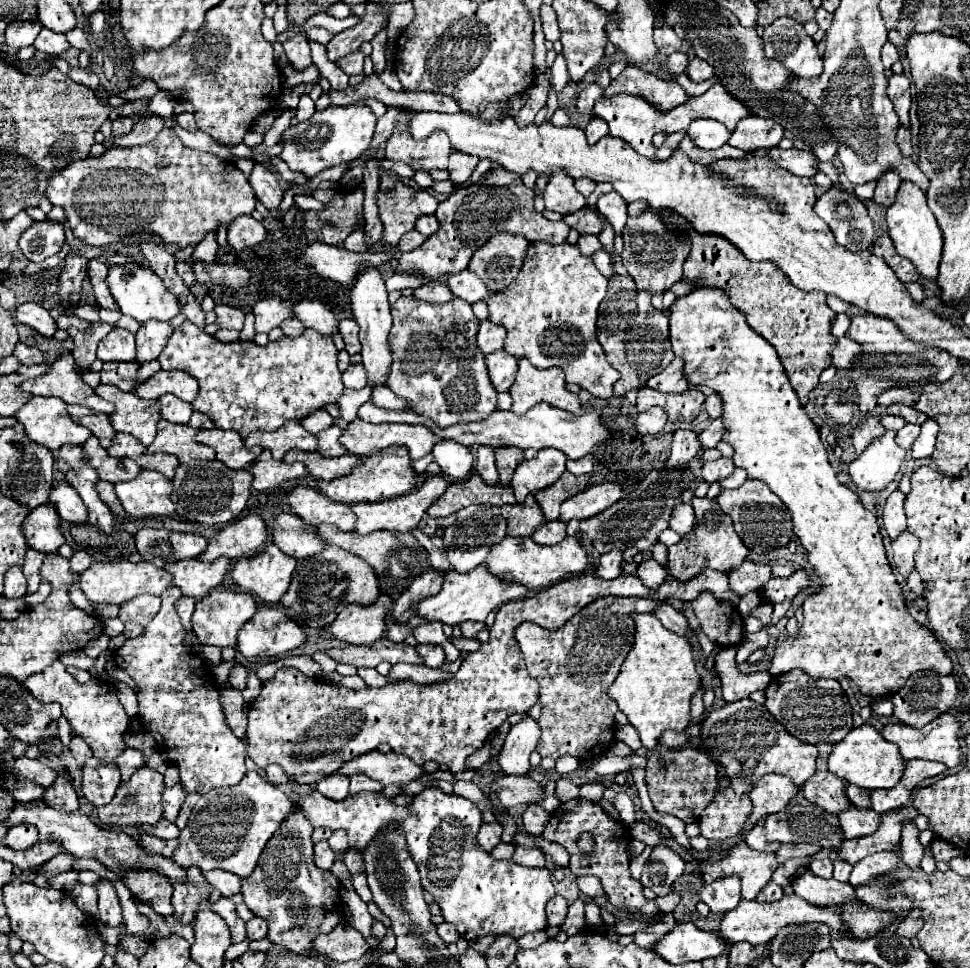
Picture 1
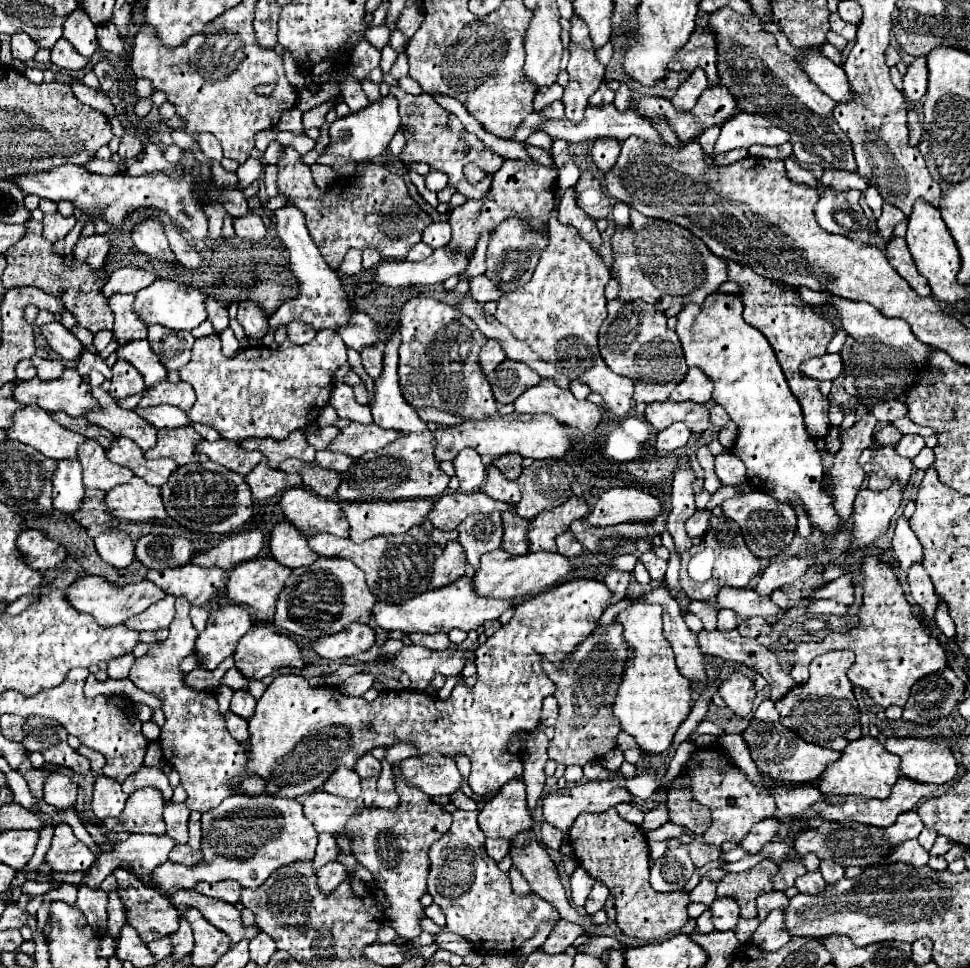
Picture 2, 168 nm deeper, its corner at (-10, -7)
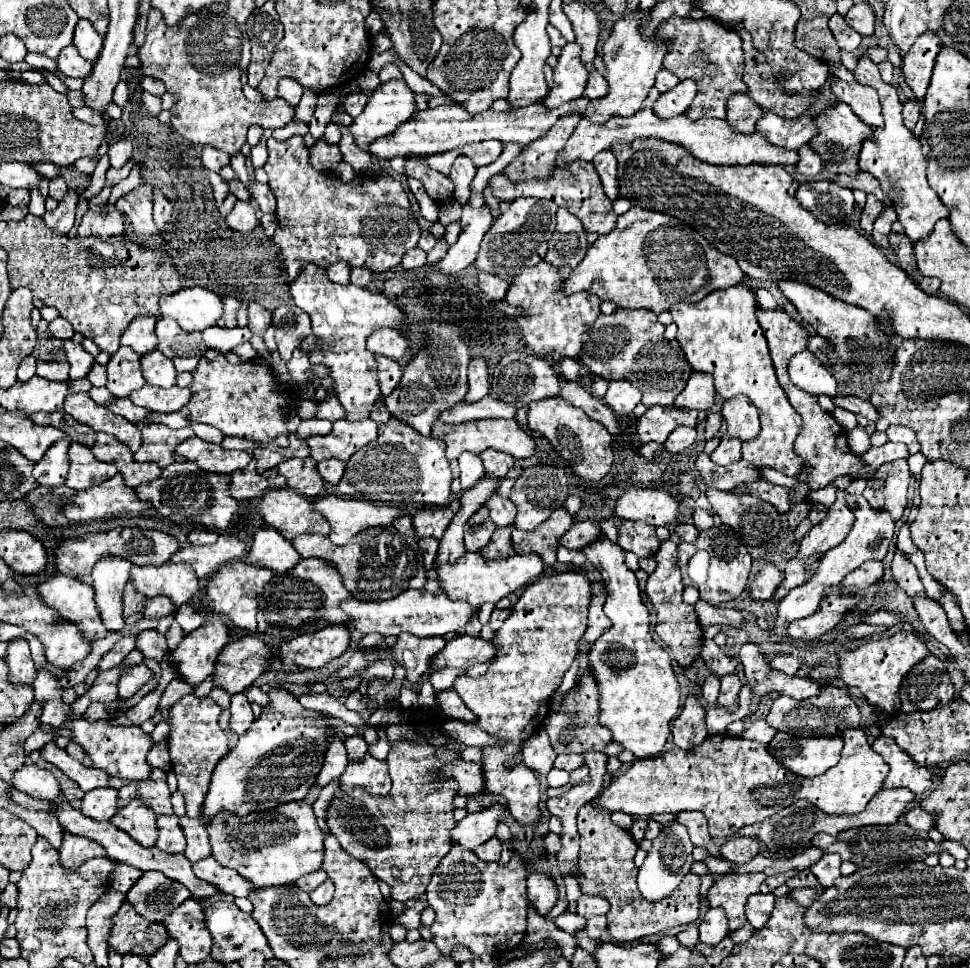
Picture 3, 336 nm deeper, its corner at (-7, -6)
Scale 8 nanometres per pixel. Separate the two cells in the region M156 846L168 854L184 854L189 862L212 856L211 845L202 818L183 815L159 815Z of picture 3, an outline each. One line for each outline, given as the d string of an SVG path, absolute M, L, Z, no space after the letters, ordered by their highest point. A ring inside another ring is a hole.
M159 815L157 819L158 838L156 846L168 854L184 854L186 838L178 815Z
M186 814L180 817L179 825L181 825L186 838L184 857L189 862L199 861L205 857L212 856L208 833L205 830L202 818L191 819Z

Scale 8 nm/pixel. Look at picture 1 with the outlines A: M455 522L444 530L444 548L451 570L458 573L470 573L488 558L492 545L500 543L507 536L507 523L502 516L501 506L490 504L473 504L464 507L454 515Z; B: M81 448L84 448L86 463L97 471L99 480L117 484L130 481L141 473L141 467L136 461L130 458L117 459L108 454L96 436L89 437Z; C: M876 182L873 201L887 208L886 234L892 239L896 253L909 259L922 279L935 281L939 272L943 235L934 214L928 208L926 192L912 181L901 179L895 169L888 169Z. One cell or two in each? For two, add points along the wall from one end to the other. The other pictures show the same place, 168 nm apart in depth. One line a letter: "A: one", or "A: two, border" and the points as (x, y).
A: one
B: one
C: two, border (903, 180), (898, 185), (888, 207)

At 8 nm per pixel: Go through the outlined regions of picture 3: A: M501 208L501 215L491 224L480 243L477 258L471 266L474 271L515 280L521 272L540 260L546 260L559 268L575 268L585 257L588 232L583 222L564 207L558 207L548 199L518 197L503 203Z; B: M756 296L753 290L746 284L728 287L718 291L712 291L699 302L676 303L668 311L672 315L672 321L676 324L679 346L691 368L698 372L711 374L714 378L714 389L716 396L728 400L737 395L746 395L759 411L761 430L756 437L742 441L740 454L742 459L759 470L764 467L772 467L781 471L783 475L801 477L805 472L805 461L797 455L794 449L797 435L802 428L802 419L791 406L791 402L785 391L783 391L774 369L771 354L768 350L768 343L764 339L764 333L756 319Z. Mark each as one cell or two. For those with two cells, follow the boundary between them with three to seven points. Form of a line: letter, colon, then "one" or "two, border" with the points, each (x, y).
A: two, border (558, 207), (555, 212), (555, 228), (547, 244), (544, 259)
B: one

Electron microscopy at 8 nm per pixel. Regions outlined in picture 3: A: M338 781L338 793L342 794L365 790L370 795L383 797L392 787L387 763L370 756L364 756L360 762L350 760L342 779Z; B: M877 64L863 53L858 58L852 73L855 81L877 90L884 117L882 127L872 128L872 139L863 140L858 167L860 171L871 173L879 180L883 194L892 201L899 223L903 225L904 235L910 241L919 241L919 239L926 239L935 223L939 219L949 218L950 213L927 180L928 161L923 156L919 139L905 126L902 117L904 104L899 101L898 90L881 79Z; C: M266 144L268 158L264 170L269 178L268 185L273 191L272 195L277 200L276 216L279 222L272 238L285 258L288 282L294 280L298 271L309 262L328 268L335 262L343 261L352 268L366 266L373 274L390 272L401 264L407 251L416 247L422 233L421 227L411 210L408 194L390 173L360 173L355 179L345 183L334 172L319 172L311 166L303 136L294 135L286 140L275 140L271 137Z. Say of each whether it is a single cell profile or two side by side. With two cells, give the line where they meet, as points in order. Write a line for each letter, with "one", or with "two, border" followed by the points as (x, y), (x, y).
A: one
B: one
C: one

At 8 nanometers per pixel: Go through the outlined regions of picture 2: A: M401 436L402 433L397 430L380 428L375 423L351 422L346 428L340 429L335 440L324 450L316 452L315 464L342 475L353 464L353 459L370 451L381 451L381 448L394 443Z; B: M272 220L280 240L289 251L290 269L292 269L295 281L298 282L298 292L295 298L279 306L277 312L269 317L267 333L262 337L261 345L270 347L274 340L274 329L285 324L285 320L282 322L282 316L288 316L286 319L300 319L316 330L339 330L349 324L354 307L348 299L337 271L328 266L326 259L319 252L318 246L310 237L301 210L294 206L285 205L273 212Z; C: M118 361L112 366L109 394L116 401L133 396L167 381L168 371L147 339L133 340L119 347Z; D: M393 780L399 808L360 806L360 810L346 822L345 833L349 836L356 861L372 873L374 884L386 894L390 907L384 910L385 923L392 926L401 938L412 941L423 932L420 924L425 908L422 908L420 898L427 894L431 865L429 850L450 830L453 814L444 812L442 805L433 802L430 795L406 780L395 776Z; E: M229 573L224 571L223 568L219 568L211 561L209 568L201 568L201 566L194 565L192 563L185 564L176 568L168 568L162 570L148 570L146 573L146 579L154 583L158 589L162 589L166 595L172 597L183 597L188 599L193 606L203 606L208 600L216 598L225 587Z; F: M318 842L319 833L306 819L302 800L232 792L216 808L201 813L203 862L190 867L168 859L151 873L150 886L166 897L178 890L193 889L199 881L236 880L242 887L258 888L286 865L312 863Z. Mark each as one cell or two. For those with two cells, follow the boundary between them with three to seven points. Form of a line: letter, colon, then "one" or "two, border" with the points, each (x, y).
A: two, border (324, 449), (340, 451), (353, 458)
B: one
C: two, border (118, 359), (125, 359), (140, 374), (146, 387)
D: one
E: one
F: one

